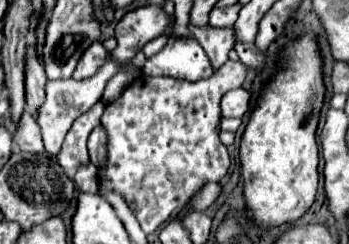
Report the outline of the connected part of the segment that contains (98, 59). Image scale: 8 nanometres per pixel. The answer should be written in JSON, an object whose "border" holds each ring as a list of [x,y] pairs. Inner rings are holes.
{"border":[[[95,42],[91,44],[91,48],[87,48],[87,52],[83,54],[83,58],[79,60],[75,72],[73,72],[73,78],[75,80],[85,80],[85,78],[91,78],[95,76],[95,72],[109,60],[109,52],[105,50],[105,46],[101,42]]]}

